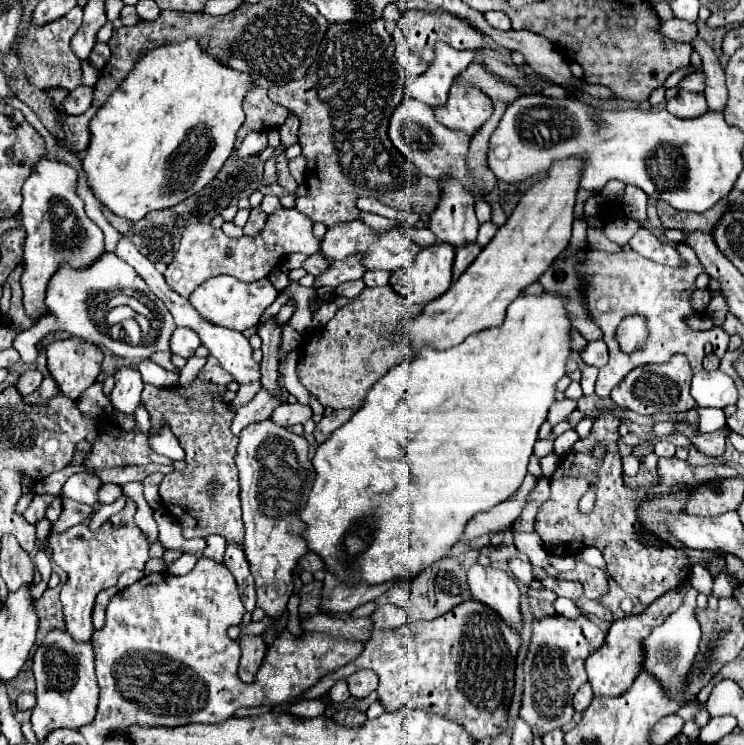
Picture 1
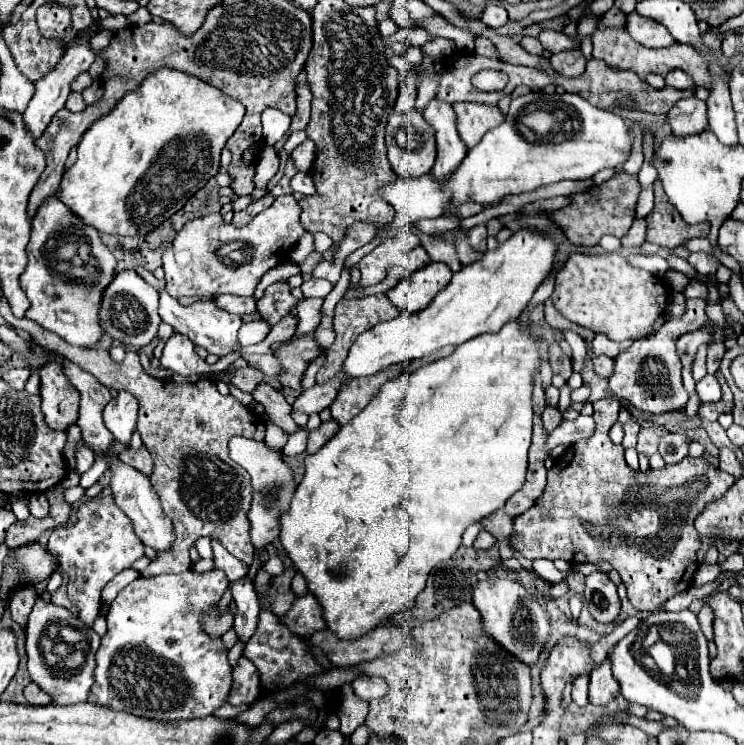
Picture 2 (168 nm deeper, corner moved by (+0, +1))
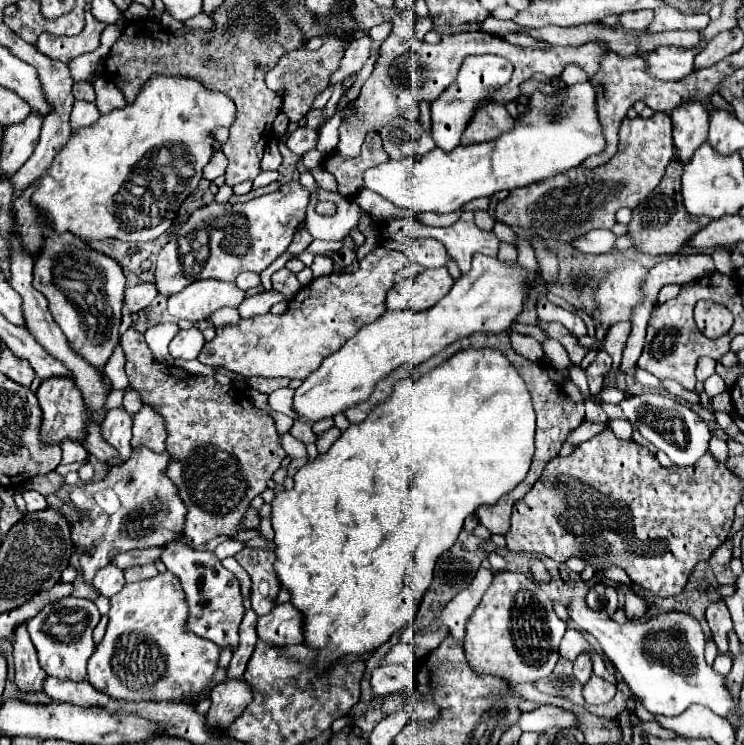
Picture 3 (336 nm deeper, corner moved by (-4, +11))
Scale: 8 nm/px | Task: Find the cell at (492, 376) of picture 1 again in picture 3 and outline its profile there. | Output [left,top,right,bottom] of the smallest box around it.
[272,348,536,668]

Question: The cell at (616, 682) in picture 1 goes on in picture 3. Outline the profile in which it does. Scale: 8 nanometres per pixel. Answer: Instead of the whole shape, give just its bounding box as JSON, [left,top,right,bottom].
[584,674,616,704]

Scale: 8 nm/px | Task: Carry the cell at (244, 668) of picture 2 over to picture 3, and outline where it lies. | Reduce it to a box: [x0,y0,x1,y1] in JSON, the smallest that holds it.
[208,678,252,728]

